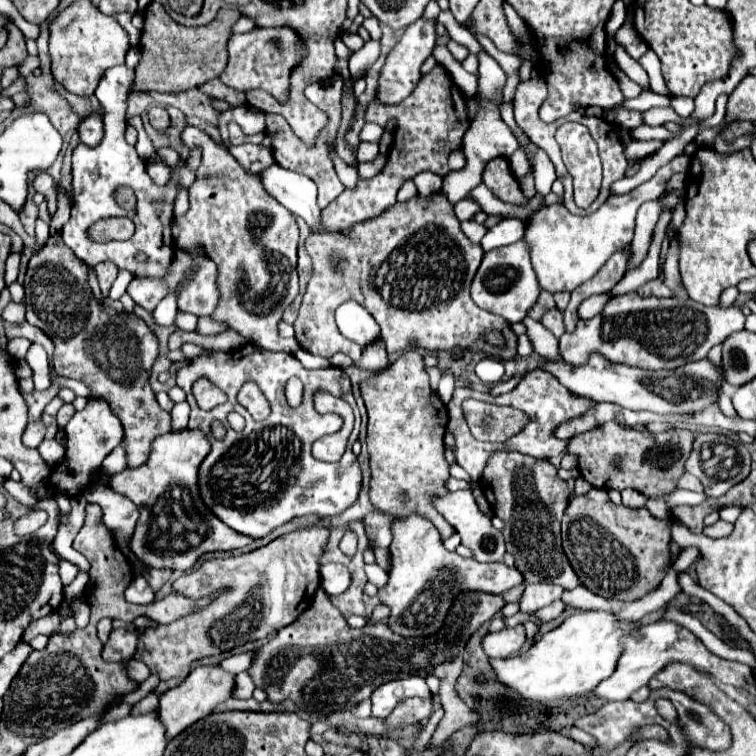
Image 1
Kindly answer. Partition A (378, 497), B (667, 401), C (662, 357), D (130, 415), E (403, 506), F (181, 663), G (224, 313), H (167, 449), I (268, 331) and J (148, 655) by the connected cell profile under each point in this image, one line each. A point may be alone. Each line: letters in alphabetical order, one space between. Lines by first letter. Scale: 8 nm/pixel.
A E
B
C
D
F J
G I
H

